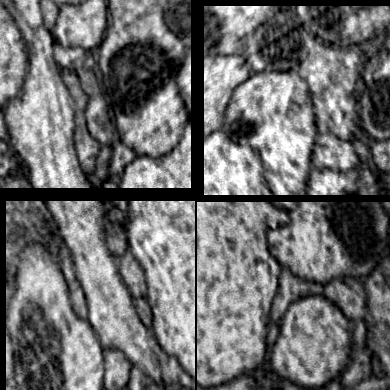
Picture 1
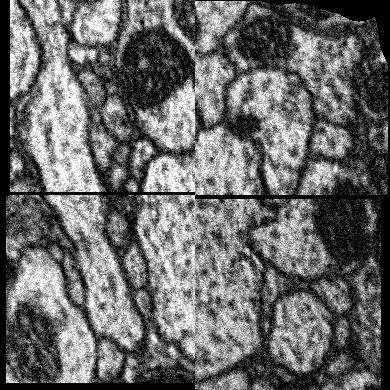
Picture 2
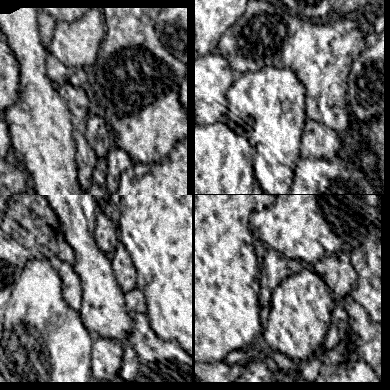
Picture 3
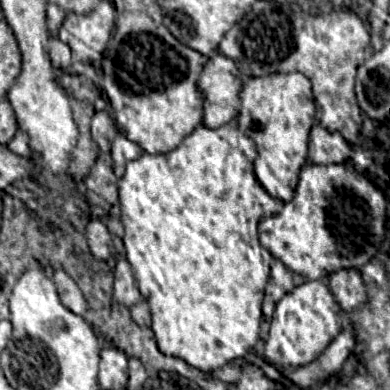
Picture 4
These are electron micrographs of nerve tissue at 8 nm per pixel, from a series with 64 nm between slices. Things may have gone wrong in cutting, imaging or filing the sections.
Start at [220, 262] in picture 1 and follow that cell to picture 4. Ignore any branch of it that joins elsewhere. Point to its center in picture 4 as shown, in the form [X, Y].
[191, 217]

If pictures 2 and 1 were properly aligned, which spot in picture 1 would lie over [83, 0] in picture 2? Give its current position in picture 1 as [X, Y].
[66, 3]

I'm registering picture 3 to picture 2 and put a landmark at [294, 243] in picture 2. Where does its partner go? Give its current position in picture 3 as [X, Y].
[298, 223]

